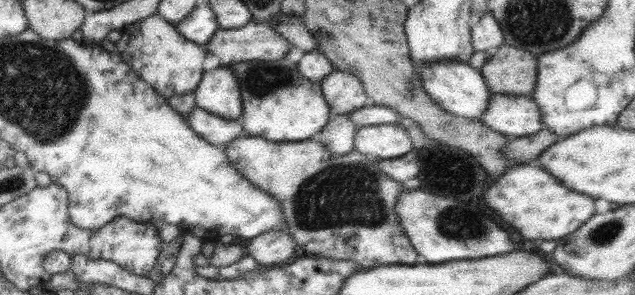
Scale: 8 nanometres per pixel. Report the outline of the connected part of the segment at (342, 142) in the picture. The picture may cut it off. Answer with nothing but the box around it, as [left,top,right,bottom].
[316,113,358,155]

